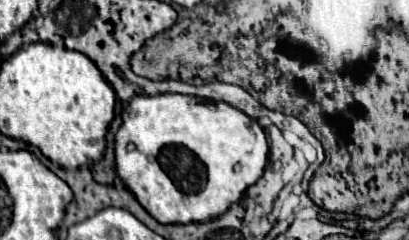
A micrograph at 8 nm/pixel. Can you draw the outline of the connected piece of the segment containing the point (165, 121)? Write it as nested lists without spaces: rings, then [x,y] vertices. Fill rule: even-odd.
[[[165,93],[165,95],[137,95],[125,109],[123,109],[123,123],[115,135],[115,171],[117,177],[127,185],[127,189],[137,197],[137,201],[141,203],[141,207],[155,217],[159,223],[199,223],[199,221],[207,221],[213,217],[223,215],[235,201],[239,201],[239,197],[243,195],[243,191],[253,185],[261,173],[263,167],[267,165],[267,155],[269,155],[269,143],[265,137],[263,127],[247,117],[243,111],[227,105],[227,103],[215,103],[215,101],[205,101],[193,95],[173,95],[173,93]]]

